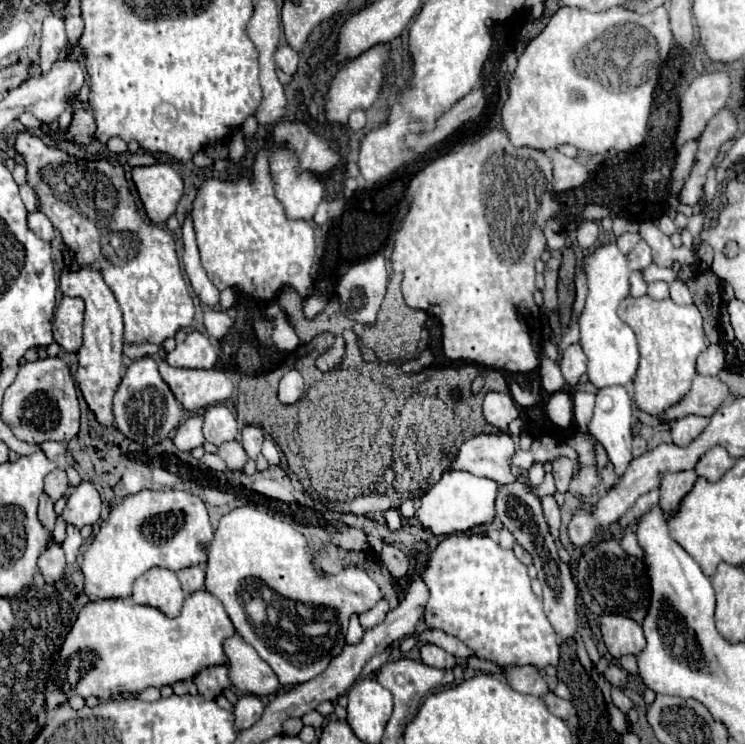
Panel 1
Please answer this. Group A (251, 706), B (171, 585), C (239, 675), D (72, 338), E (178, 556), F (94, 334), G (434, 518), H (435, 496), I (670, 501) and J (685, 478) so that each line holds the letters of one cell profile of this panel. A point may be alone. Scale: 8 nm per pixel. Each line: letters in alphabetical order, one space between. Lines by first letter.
A
B
C
D
E
F
G H
I J

